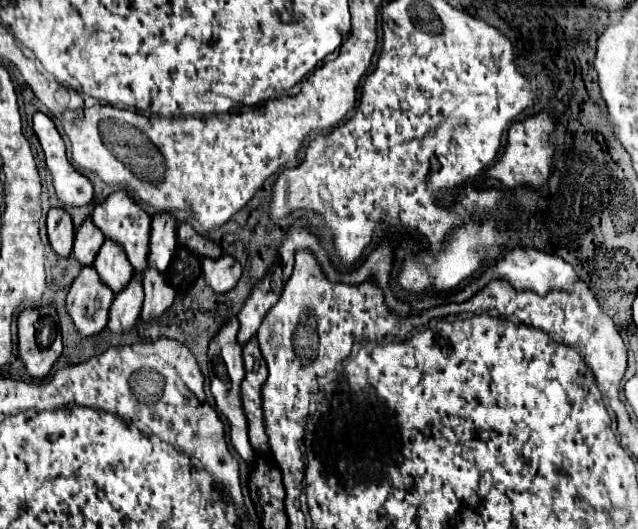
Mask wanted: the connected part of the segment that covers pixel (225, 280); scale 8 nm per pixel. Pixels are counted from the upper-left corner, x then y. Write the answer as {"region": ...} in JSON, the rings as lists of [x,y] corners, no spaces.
{"region":[[[222,255],[216,261],[204,259],[204,275],[206,283],[216,291],[216,293],[226,293],[236,287],[240,279],[242,267],[232,255]]]}

